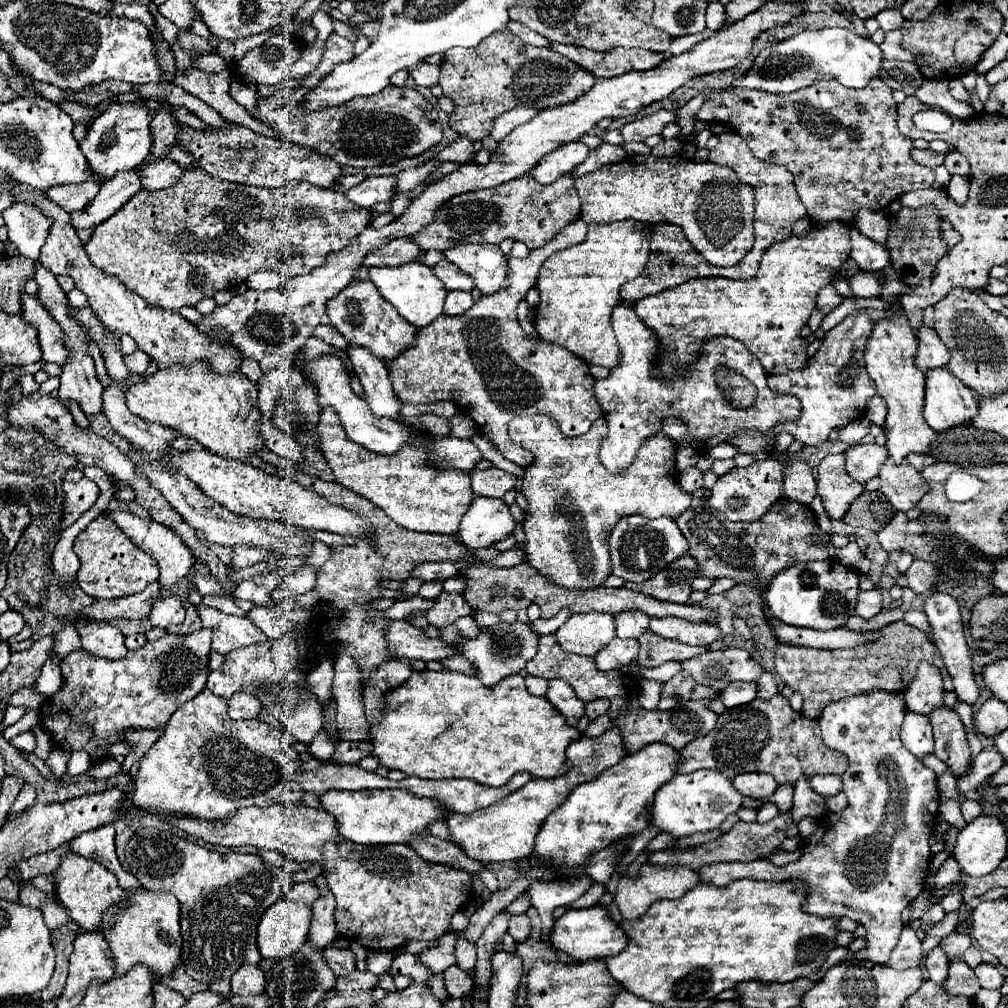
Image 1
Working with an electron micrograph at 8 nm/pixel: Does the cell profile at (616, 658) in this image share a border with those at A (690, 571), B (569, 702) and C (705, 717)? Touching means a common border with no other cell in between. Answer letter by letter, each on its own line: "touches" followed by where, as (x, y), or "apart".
A: apart
B: apart
C: touches (602, 670)

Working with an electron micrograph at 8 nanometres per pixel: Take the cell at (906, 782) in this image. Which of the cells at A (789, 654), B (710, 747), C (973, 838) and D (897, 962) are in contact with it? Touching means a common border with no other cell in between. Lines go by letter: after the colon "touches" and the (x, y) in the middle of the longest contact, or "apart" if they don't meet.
A: touches (857, 695)
B: touches (832, 747)
C: apart
D: touches (896, 944)

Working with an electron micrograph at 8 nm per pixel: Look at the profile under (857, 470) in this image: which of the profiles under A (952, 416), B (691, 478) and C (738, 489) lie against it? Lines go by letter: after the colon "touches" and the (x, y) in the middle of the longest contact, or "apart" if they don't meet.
A: apart
B: apart
C: apart

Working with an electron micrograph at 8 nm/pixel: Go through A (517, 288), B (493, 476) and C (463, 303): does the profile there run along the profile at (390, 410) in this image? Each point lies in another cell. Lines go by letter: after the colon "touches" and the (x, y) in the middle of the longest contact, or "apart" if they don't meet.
A: touches (392, 385)
B: apart
C: apart

